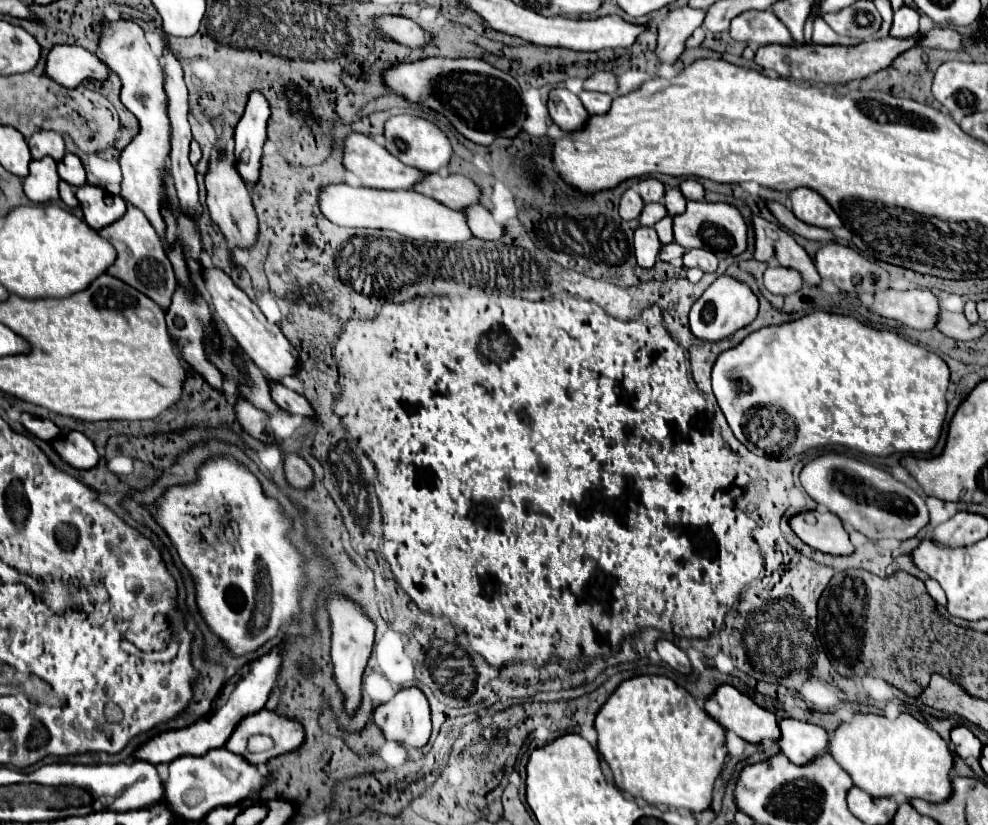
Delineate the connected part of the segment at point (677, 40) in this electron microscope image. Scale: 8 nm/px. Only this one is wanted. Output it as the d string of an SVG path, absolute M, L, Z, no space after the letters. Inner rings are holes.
M692 7L668 11L664 19L658 21L658 47L656 47L658 59L664 63L674 63L686 49L684 43L688 35L692 35L692 31L702 25L704 15L706 11Z

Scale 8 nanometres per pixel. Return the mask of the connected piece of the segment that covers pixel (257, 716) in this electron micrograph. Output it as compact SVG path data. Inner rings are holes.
M260 709L258 713L248 715L238 723L232 737L226 741L226 749L246 759L252 759L252 763L260 765L276 755L284 755L284 751L294 751L296 747L300 747L300 743L304 743L304 727L300 727L296 719L282 717L276 711ZM260 733L270 735L276 745L264 753L250 753L248 739Z

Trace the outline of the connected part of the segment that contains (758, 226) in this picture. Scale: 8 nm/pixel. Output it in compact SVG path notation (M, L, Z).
M754 215L754 231L756 231L756 261L770 263L772 257L778 257L783 267L793 268L802 273L806 285L817 286L821 277L808 257L808 253L794 241L794 237L784 231L780 225L770 223L758 215Z

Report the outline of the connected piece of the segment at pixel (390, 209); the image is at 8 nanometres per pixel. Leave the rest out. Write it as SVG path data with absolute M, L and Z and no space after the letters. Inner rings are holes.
M332 183L328 187L320 187L318 207L328 221L340 227L390 229L408 239L430 241L430 243L436 241L456 243L456 241L472 239L472 233L468 231L466 217L462 211L452 211L442 203L424 197L416 191L380 191L380 189L352 187L348 183Z

